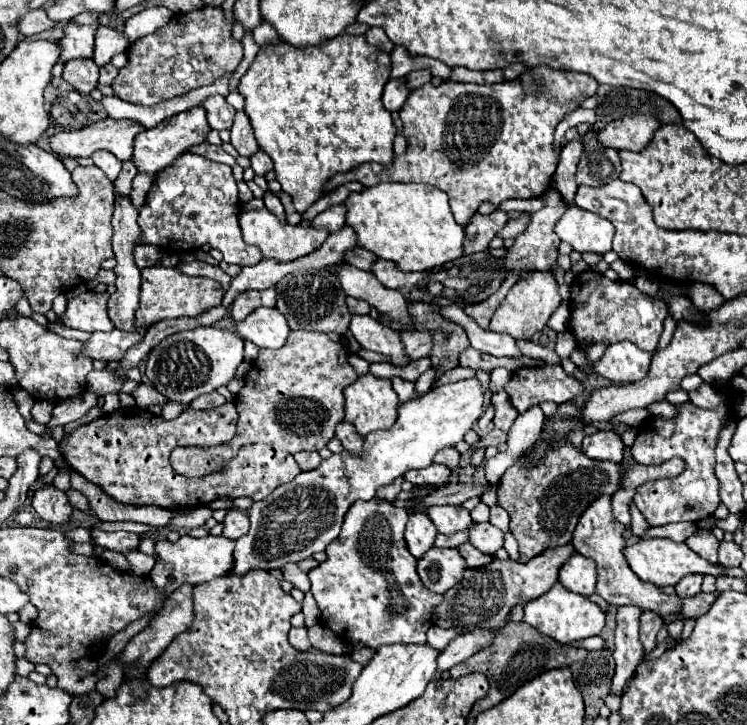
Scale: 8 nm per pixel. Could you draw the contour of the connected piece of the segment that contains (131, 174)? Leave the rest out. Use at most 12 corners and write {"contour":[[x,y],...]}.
{"contour":[[123,162],[123,170],[113,182],[113,192],[129,196],[137,170],[135,164]]}

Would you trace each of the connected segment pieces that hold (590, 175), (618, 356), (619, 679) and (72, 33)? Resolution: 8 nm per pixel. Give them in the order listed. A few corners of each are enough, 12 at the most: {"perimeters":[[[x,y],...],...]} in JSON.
{"perimeters":[[[583,136],[577,184],[603,186],[621,174],[617,150]],[[631,342],[607,346],[597,364],[575,348],[571,360],[613,382],[647,376],[651,352]],[[639,606],[617,608],[611,690],[621,692],[645,650]],[[79,14],[65,26],[61,64],[93,58],[99,14]]]}

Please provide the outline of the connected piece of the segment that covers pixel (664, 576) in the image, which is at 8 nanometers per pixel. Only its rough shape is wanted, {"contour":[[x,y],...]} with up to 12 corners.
{"contour":[[667,538],[625,548],[631,570],[657,588],[687,574],[723,576],[719,564]]}

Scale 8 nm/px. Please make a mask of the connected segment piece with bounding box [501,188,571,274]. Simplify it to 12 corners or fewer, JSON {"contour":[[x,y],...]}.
{"contour":[[555,190],[501,258],[511,274],[551,270],[567,206]]}

